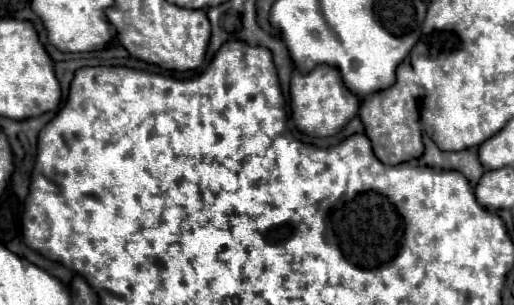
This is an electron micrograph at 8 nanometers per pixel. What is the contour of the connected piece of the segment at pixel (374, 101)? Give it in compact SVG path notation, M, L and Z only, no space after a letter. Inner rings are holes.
M408 62L398 64L398 72L396 72L396 82L382 90L382 92L374 92L374 96L366 96L360 104L360 120L364 124L364 132L372 142L374 154L380 162L384 164L400 164L400 162L408 162L412 158L420 158L424 146L420 136L416 136L414 126L418 126L418 98L420 98L420 90L414 82L414 72L412 66Z

